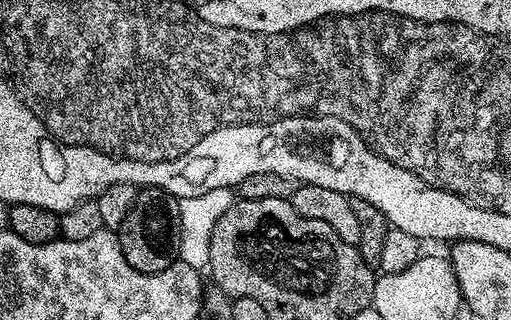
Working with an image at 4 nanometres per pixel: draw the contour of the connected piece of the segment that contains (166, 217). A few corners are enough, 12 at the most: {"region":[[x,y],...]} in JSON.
{"region":[[140,188],[116,237],[139,273],[179,259],[177,196]]}

